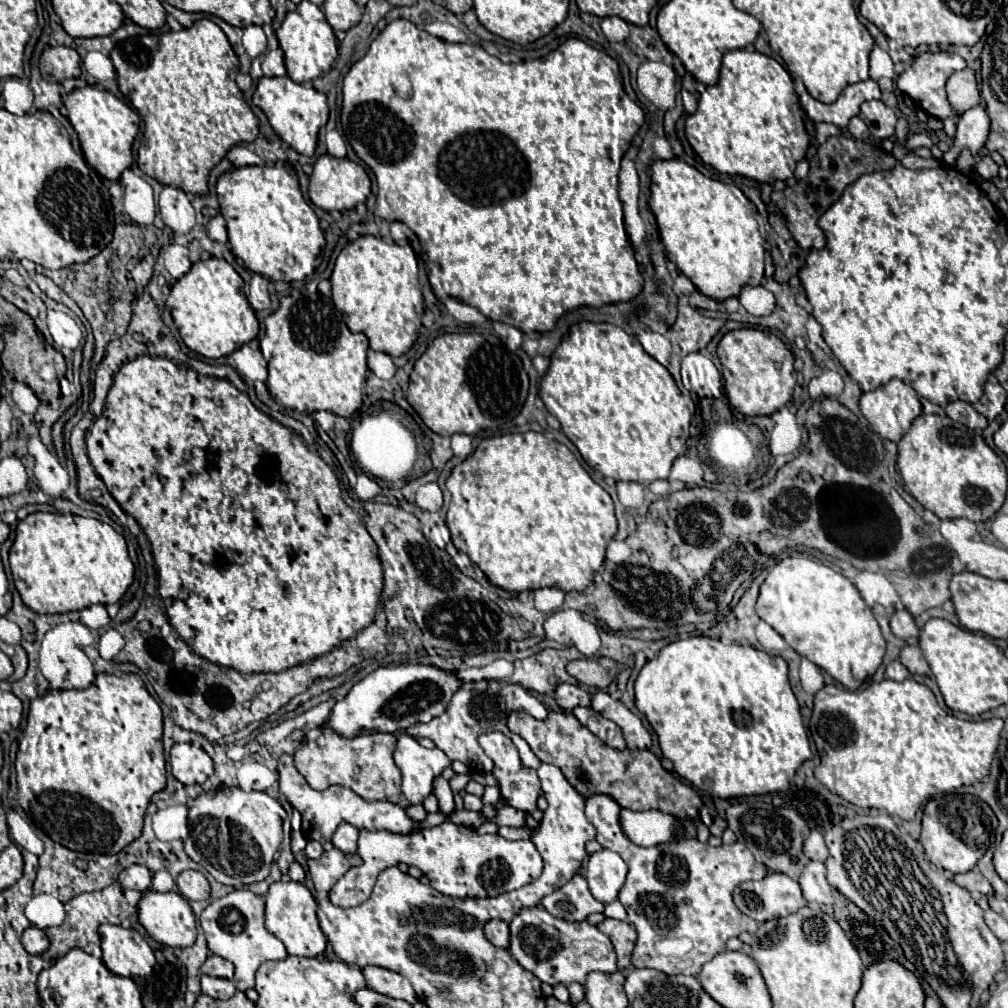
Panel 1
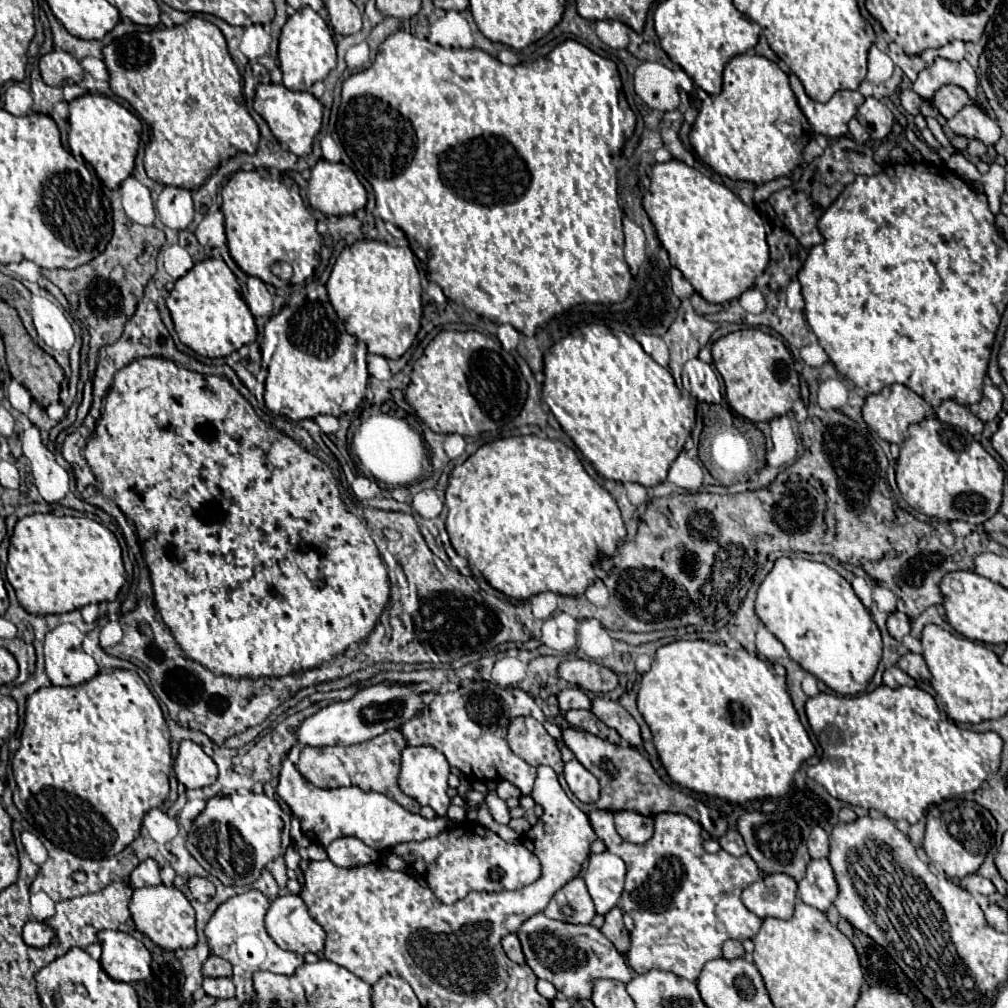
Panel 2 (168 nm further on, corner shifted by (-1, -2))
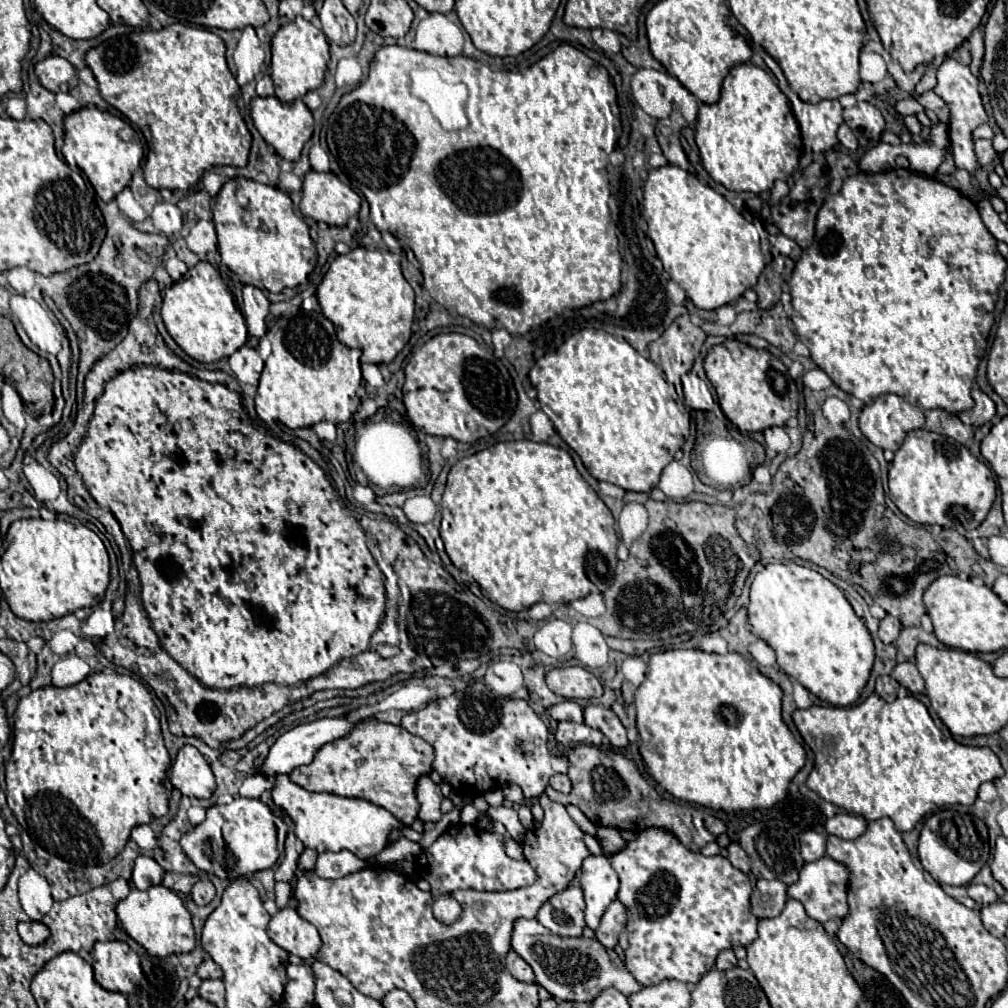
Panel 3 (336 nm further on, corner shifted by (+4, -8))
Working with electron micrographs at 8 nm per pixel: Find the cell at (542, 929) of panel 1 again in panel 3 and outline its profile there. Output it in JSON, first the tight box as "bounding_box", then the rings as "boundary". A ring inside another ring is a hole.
{"bounding_box":[511,920,641,1002],"boundary":[[[517,920],[513,928],[511,948],[533,968],[535,982],[541,984],[553,998],[569,1000],[569,1002],[591,1002],[601,990],[617,988],[621,994],[629,996],[641,986],[627,972],[621,958],[599,944],[599,940],[579,936],[579,938],[563,938],[549,932],[539,920]]]}

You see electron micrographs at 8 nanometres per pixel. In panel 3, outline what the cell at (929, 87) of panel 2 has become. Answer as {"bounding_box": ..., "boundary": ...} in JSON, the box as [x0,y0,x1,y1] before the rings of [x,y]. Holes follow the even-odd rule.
{"bounding_box":[933,60,987,170],"boundary":[[[945,60],[939,70],[937,70],[937,86],[933,88],[935,94],[939,94],[951,110],[951,124],[949,124],[949,138],[953,144],[953,158],[955,158],[955,166],[957,168],[965,168],[965,170],[975,170],[979,164],[975,160],[975,152],[973,152],[973,140],[971,140],[971,132],[981,126],[987,124],[987,112],[983,108],[979,90],[977,90],[977,78],[971,74],[971,70],[967,66],[961,66],[955,60]]]}

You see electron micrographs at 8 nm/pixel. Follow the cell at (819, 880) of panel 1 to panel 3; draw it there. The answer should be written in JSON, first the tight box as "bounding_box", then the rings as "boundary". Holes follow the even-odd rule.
{"bounding_box":[787,856,847,922],"boundary":[[[823,856],[815,862],[809,862],[799,872],[799,880],[787,888],[787,894],[795,900],[799,900],[805,906],[805,912],[809,918],[817,922],[827,922],[831,918],[845,918],[847,916],[847,900],[845,900],[845,888],[847,888],[847,872],[843,864],[837,864],[833,858]]]}

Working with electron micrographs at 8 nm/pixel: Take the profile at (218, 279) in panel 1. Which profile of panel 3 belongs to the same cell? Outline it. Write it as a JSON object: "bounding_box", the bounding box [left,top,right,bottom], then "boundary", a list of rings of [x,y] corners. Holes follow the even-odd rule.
{"bounding_box":[161,262,249,364],"boundary":[[[199,262],[197,266],[189,268],[179,282],[173,282],[165,290],[161,316],[171,338],[193,360],[203,364],[229,358],[247,342],[249,336],[245,318],[241,316],[241,310],[237,308],[227,282],[209,262]]]}

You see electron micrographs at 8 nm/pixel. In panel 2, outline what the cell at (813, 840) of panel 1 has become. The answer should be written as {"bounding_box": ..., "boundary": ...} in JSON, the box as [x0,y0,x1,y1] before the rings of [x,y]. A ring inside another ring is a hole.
{"bounding_box":[808,826,828,858],"boundary":[[[820,826],[812,828],[812,834],[808,838],[808,850],[810,850],[812,858],[826,858],[828,856],[828,836]]]}

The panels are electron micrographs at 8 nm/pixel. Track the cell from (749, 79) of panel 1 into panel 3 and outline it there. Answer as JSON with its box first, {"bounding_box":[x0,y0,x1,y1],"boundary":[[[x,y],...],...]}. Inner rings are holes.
{"bounding_box":[695,62,803,194],"boundary":[[[751,62],[729,70],[719,102],[699,104],[695,144],[703,168],[715,182],[727,190],[753,194],[771,190],[775,180],[789,180],[799,166],[803,146],[799,124],[787,96],[777,86],[777,78]]]}

